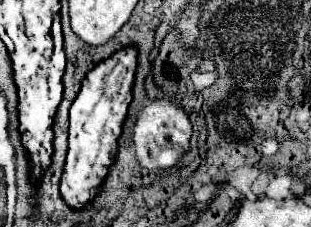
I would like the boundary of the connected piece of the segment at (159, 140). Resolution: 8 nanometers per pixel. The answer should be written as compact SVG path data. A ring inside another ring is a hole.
M168 96L162 100L154 100L148 104L136 124L134 124L134 148L136 148L136 158L138 162L148 168L148 170L164 170L174 166L182 154L188 150L188 140L192 134L192 126L188 120L188 114Z

